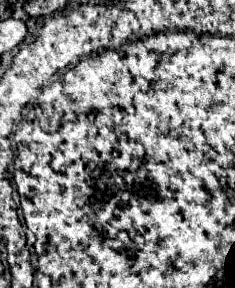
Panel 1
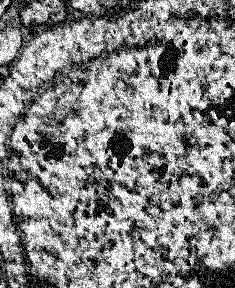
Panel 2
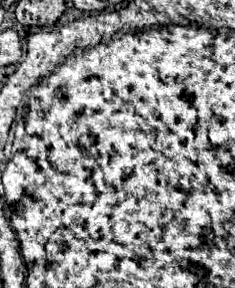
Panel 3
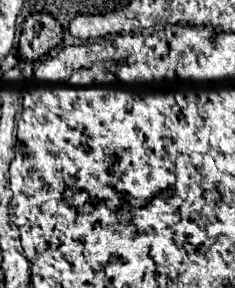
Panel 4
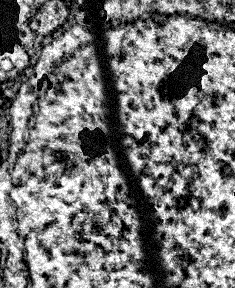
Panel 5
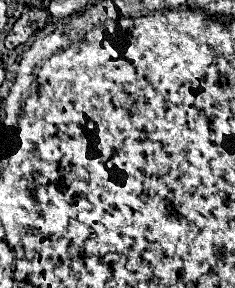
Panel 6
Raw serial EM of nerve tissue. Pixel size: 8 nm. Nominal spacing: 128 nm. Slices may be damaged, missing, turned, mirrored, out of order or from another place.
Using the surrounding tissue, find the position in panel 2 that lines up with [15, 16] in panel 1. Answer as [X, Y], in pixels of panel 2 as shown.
[17, 19]

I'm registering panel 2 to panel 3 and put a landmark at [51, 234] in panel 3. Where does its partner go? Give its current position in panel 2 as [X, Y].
[56, 248]

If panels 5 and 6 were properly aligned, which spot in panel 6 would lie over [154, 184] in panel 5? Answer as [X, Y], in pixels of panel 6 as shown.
[174, 180]

